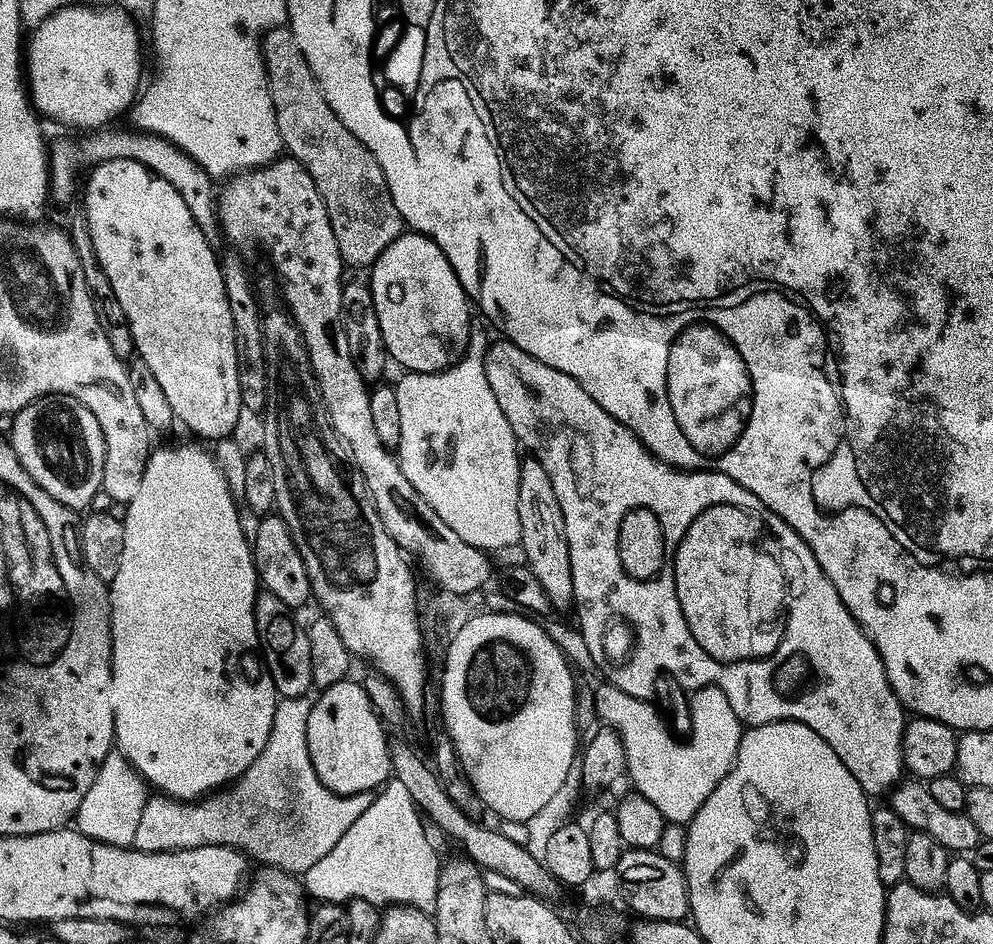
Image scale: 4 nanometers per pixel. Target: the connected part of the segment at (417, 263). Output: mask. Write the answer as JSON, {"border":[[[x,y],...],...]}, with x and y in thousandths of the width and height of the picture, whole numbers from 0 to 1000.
{"border":[[[409,246],[386,267],[373,291],[375,297],[372,296],[371,301],[381,331],[386,361],[398,385],[400,382],[412,395],[423,397],[447,394],[470,376],[475,356],[475,322],[448,267],[440,257],[423,247]]]}

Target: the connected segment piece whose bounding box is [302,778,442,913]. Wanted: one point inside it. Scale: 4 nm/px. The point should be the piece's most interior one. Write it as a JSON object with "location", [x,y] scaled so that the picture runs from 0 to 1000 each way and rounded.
{"location":[390,909]}

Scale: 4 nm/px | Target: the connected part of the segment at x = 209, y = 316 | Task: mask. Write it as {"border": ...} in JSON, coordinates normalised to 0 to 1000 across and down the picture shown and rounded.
{"border":[[[109,171],[106,174],[92,179],[93,188],[89,191],[89,209],[85,212],[84,224],[87,226],[89,235],[89,247],[93,253],[93,260],[97,266],[99,278],[115,307],[119,311],[119,320],[123,320],[123,328],[129,338],[129,344],[133,351],[133,362],[139,377],[146,381],[151,388],[152,395],[163,409],[163,414],[167,417],[167,423],[174,431],[176,444],[182,449],[185,448],[197,462],[206,462],[209,466],[221,468],[231,465],[235,461],[237,453],[242,449],[242,436],[247,435],[245,428],[244,409],[242,408],[242,394],[240,386],[240,367],[237,364],[236,333],[232,328],[232,320],[229,318],[228,299],[225,294],[223,276],[218,269],[215,255],[208,254],[200,243],[195,230],[191,227],[191,221],[187,214],[170,193],[165,192],[161,186],[157,186],[147,176],[139,171]]]}

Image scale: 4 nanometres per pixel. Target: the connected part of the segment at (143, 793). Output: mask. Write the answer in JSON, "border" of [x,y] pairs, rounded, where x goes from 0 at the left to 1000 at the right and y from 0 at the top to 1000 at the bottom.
{"border":[[[112,799],[105,804],[95,833],[91,833],[91,841],[87,841],[83,854],[77,859],[76,880],[104,894],[132,899],[150,846],[151,835],[145,823],[126,801]]]}

